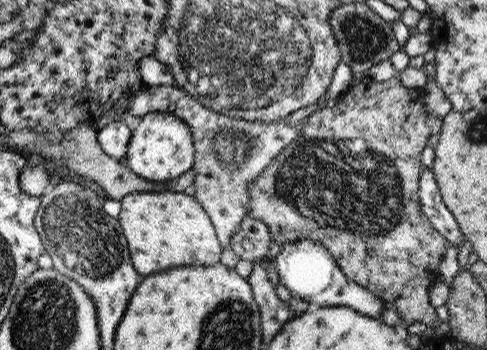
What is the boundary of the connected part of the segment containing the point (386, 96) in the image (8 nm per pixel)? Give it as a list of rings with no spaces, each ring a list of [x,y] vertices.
[[[365,77],[359,83],[353,86],[351,85],[333,107],[324,106],[323,109],[319,108],[316,111],[311,111],[307,125],[301,131],[299,138],[295,139],[295,142],[291,142],[287,148],[283,148],[283,152],[259,174],[257,180],[249,182],[251,183],[251,186],[249,186],[251,200],[249,200],[248,216],[263,221],[272,232],[272,239],[280,246],[306,239],[325,246],[335,260],[335,263],[343,270],[343,273],[347,275],[348,279],[374,293],[383,302],[393,303],[394,310],[397,311],[397,314],[401,315],[403,320],[400,326],[395,328],[399,332],[404,334],[410,324],[413,324],[415,321],[421,321],[427,327],[434,325],[436,334],[449,334],[449,330],[441,332],[441,328],[448,326],[448,323],[439,320],[437,313],[435,313],[435,307],[431,304],[430,297],[428,296],[430,287],[437,280],[440,280],[439,265],[443,261],[446,250],[451,244],[447,238],[444,238],[431,225],[431,221],[429,221],[427,215],[423,212],[419,198],[419,185],[422,171],[421,152],[423,152],[423,148],[428,144],[430,137],[439,134],[443,125],[441,118],[429,114],[426,111],[425,93],[424,87],[407,88],[403,86],[399,77],[392,77],[388,81],[382,82]]]

